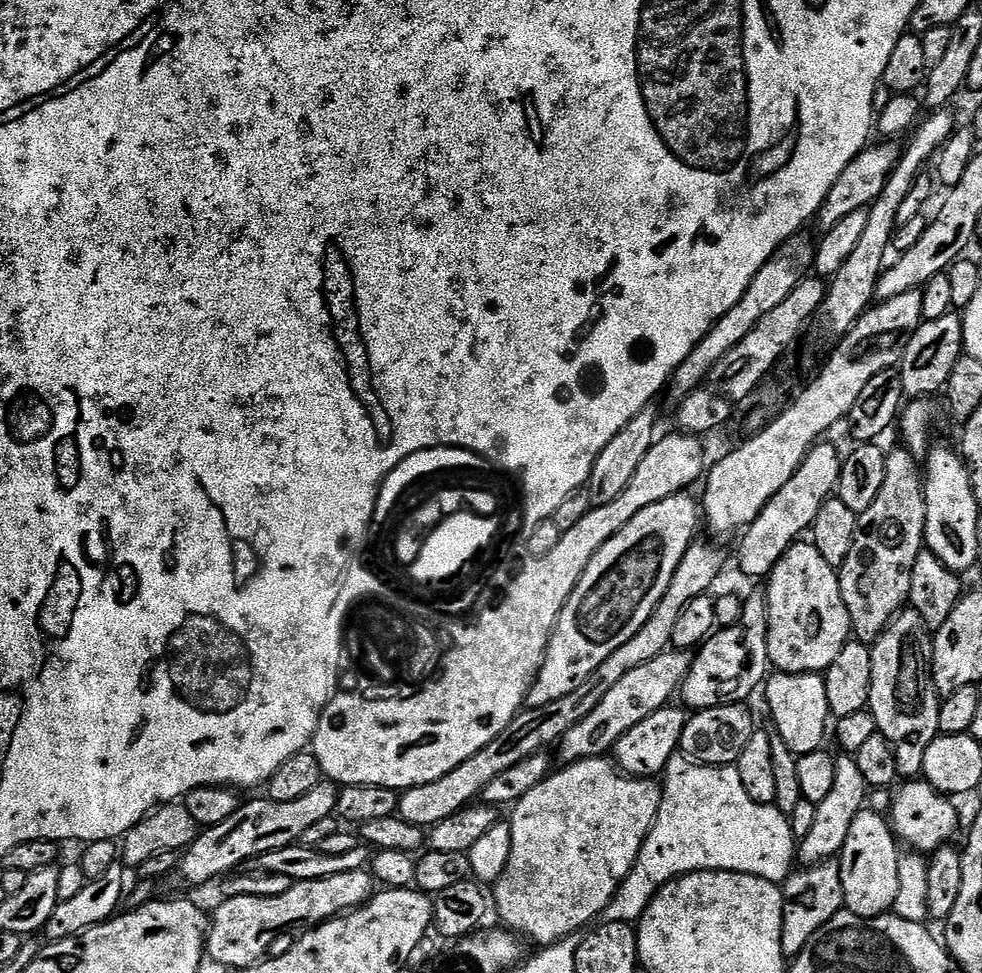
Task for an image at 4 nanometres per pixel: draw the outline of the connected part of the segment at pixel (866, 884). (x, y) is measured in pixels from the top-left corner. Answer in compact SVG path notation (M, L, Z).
M861 810L846 834L844 849L838 857L844 908L855 916L883 916L893 911L892 903L898 894L898 866L902 855L892 825L881 813Z

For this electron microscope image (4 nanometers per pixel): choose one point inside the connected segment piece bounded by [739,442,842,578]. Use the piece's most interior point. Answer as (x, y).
(791, 512)

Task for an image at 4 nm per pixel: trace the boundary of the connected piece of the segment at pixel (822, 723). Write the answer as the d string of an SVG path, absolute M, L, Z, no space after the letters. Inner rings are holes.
M773 671L763 685L763 692L772 715L771 727L797 758L825 747L824 735L830 732L830 702L826 702L826 682L821 673Z

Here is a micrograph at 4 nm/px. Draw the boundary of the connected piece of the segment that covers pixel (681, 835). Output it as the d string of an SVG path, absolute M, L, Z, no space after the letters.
M683 754L670 758L662 773L662 791L656 820L642 846L636 865L620 883L619 890L606 906L602 917L606 924L639 921L657 890L691 872L741 872L783 885L792 875L798 860L798 837L792 832L792 821L775 804L759 804L746 794L742 774L731 764L697 764Z

